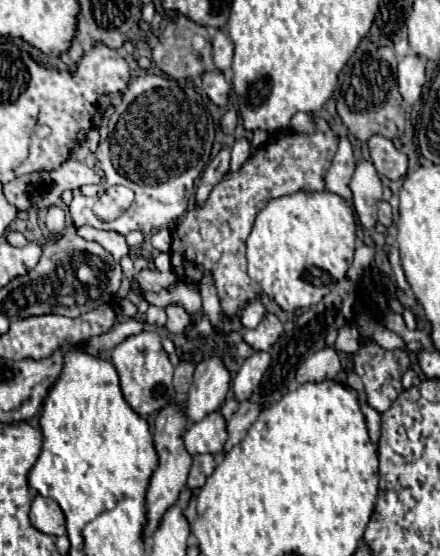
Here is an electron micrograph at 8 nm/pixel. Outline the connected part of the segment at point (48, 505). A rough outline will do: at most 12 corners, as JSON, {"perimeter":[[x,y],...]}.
{"perimeter":[[37,495],[31,525],[51,537],[65,535],[65,515],[53,499]]}

